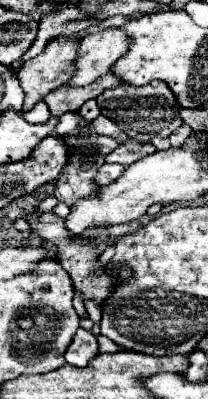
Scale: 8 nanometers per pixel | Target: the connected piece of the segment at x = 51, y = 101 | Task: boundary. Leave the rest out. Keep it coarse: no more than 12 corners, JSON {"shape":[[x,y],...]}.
{"shape":[[108,72],[84,88],[60,86],[44,96],[54,118],[76,112],[120,80]]}

